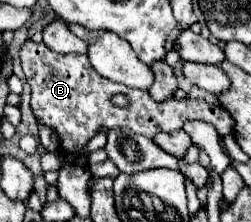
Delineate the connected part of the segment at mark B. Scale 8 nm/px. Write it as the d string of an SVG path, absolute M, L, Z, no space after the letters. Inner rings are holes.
M32 40L22 44L20 50L22 70L32 88L32 110L38 122L52 128L60 142L60 152L72 156L76 166L88 164L86 144L100 128L130 128L138 134L154 138L158 132L174 132L184 126L188 120L204 120L210 122L220 136L232 134L234 120L232 116L218 104L212 106L202 98L172 98L164 104L154 102L146 90L134 90L124 84L116 84L102 76L96 76L86 54L58 54L44 46L44 42L36 44ZM114 94L124 94L128 98L126 108L118 108L110 102Z

